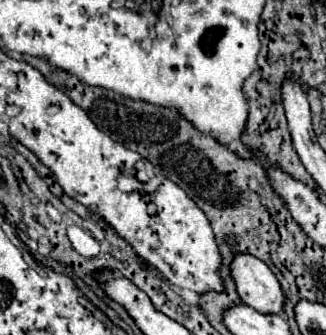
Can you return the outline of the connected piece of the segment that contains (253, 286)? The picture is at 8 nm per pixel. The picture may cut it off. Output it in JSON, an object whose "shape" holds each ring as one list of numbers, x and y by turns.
{"shape":[[238,254,230,268,238,294,246,306,264,314,280,314,284,310,280,282,262,260,250,254]]}

